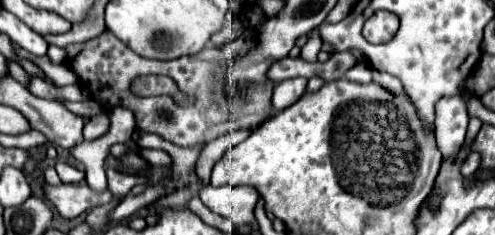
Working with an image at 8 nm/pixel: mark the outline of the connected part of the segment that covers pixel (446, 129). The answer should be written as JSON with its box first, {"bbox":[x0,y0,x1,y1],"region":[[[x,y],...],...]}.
{"bbox":[435,97,467,157],"region":[[[443,97],[435,106],[435,137],[443,157],[455,157],[467,133],[467,107],[463,97]]]}

